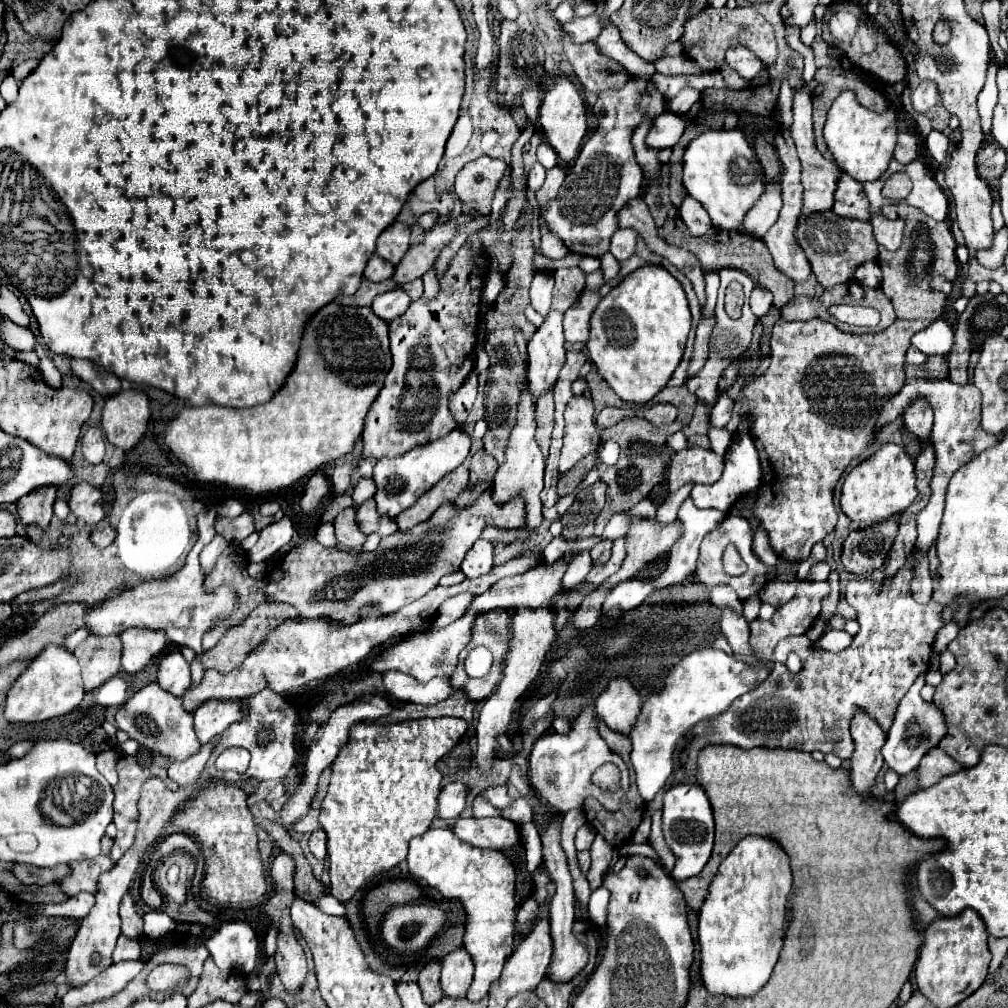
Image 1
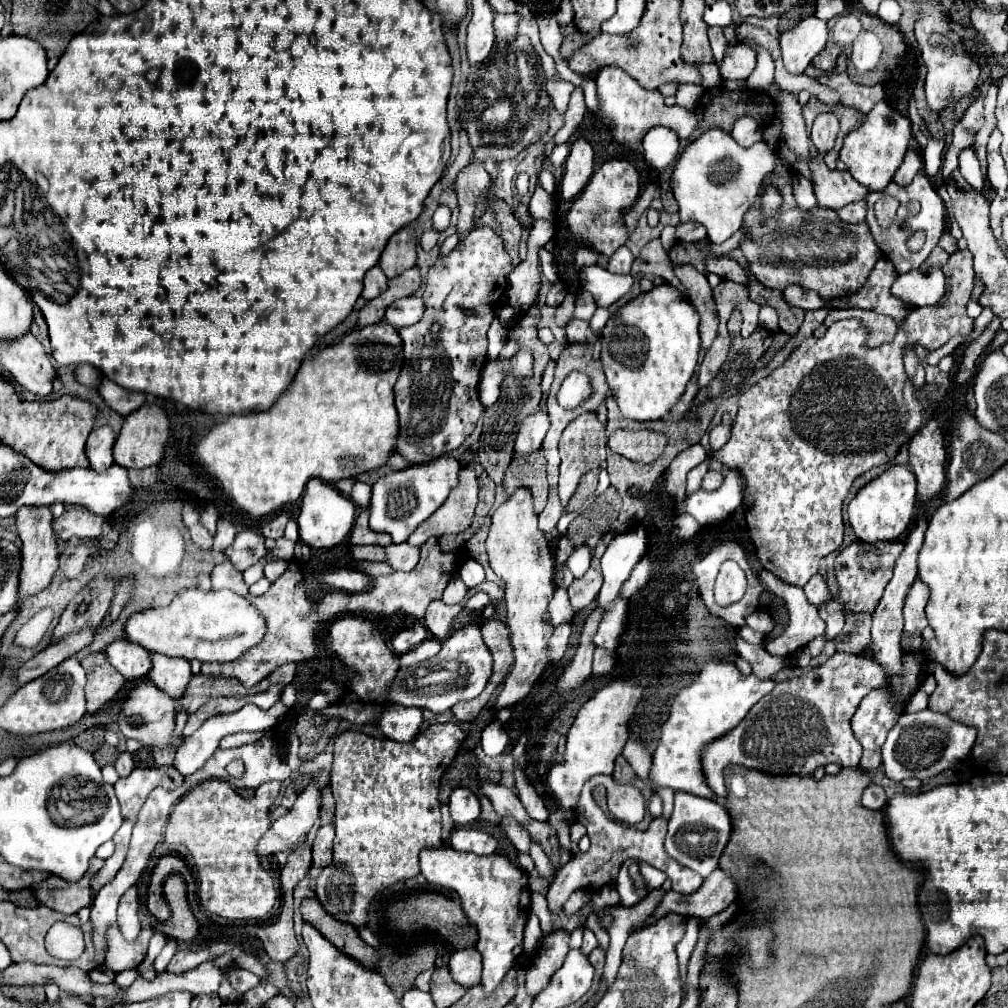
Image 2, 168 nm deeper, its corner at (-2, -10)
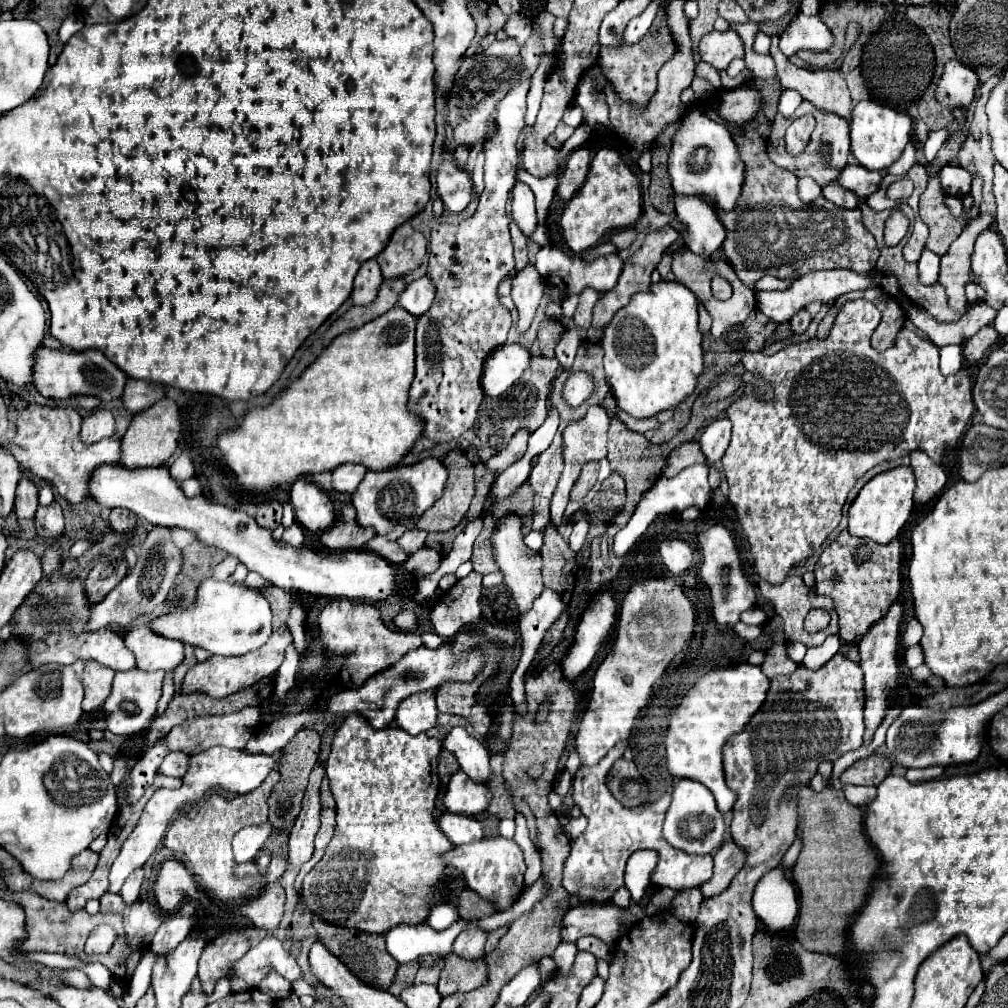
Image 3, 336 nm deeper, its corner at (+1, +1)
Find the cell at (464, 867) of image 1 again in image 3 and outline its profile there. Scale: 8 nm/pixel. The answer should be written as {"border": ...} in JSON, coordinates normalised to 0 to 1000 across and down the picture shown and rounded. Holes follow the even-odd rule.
{"border":[[[499,829],[477,831],[467,837],[451,839],[447,845],[441,847],[441,853],[445,859],[451,859],[461,867],[463,879],[467,883],[471,883],[479,891],[485,891],[489,897],[509,897],[519,883],[521,855],[519,845],[511,833]]]}

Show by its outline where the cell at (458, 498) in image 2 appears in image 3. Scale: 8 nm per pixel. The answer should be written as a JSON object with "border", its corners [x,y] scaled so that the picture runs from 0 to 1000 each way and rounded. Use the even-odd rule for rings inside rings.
{"border":[[[461,446],[443,448],[439,460],[445,468],[439,492],[414,518],[414,524],[422,528],[449,526],[461,514],[471,490],[469,458],[463,454]]]}

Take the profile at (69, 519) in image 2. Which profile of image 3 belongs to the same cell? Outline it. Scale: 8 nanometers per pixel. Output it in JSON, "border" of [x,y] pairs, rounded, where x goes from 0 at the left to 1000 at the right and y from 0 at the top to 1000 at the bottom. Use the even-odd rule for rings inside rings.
{"border":[[[57,498],[49,502],[39,502],[35,510],[35,526],[43,534],[57,534],[64,526],[64,514]]]}

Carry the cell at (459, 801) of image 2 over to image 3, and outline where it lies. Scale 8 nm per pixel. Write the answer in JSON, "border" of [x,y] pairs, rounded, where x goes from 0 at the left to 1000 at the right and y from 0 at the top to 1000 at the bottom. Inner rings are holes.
{"border":[[[459,764],[447,770],[439,792],[439,798],[445,806],[461,810],[473,810],[481,806],[485,796],[487,796],[487,786],[483,776],[471,776]]]}

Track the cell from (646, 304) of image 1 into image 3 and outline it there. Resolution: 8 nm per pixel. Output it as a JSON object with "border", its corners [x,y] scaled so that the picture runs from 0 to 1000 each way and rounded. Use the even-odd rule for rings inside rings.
{"border":[[[652,280],[642,290],[630,292],[624,304],[614,308],[600,325],[596,343],[600,347],[600,373],[612,403],[628,415],[646,415],[660,407],[670,407],[691,383],[697,367],[697,331],[691,323],[691,294],[674,280]]]}

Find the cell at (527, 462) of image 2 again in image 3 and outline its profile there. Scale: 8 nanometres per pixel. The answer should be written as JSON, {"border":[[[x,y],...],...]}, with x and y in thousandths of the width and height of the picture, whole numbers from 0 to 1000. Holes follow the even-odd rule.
{"border":[[[523,478],[517,484],[513,484],[513,488],[507,494],[503,494],[497,500],[491,500],[491,504],[489,504],[491,516],[495,516],[503,510],[513,510],[517,516],[521,516],[519,524],[517,524],[519,532],[523,532],[527,528],[527,518],[525,518],[525,514],[527,514],[527,482],[523,482]]]}

